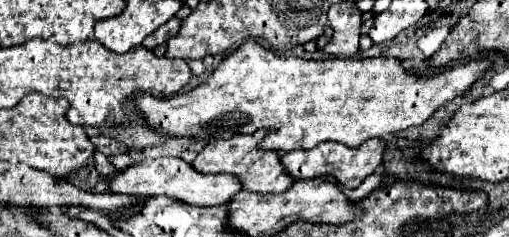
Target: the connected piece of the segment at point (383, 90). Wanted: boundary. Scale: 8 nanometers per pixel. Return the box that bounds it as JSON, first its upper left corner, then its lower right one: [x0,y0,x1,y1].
[138,39,492,151]

